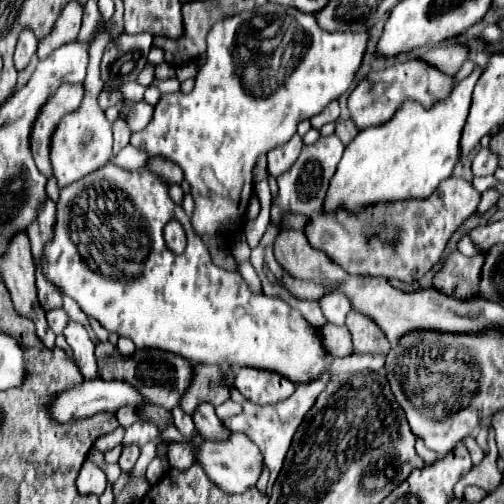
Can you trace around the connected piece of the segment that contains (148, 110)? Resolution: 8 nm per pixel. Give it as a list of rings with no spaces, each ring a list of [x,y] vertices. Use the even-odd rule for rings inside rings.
[[[126,102],[126,106],[122,108],[122,114],[126,116],[130,128],[134,132],[138,132],[138,130],[142,130],[152,120],[154,106],[146,104],[146,102]]]

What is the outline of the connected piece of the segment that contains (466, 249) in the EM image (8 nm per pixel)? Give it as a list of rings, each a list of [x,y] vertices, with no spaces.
[[[464,236],[458,244],[458,250],[464,254],[464,256],[476,256],[476,254],[486,254],[484,250],[480,250],[468,236]]]

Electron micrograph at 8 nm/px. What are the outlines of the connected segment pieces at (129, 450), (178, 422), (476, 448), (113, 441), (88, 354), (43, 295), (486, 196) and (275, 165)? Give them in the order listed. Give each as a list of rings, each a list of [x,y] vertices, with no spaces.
[[[126,446],[126,448],[122,450],[120,462],[118,462],[120,468],[122,468],[122,472],[130,472],[130,470],[134,468],[138,456],[140,456],[140,448],[138,448],[138,446]]]
[[[180,406],[172,408],[172,420],[174,420],[174,426],[178,428],[178,432],[180,432],[182,436],[186,436],[186,438],[194,436],[194,422],[192,422],[190,414],[182,412]]]
[[[465,438],[463,442],[464,444],[466,444],[469,450],[473,466],[478,465],[484,457],[483,449],[477,444],[477,442],[473,438]]]
[[[118,428],[118,430],[114,430],[112,434],[100,436],[100,438],[94,442],[94,448],[100,450],[100,452],[108,452],[108,450],[112,450],[114,446],[118,446],[118,444],[122,442],[122,436],[124,436],[124,428]]]
[[[68,320],[66,328],[64,328],[64,338],[68,342],[68,346],[74,352],[74,360],[82,372],[84,378],[96,378],[96,356],[94,356],[94,342],[90,340],[86,328],[78,322]]]
[[[40,268],[36,270],[36,288],[38,288],[38,302],[42,310],[54,310],[62,308],[62,294],[58,290],[52,290],[48,282],[44,282],[44,274],[40,274]]]
[[[488,190],[488,192],[484,192],[484,194],[482,194],[482,200],[480,200],[478,208],[476,208],[476,214],[478,214],[478,216],[486,214],[492,206],[498,204],[498,198],[500,198],[500,196],[498,196],[496,190]]]
[[[294,134],[290,138],[290,142],[272,148],[268,152],[268,170],[270,170],[270,174],[274,178],[278,178],[280,174],[284,174],[292,166],[292,162],[298,158],[300,148],[302,148],[302,138],[298,134]]]

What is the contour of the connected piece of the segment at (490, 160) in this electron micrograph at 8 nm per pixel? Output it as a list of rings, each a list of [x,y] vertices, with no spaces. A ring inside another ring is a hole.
[[[482,148],[472,160],[472,174],[474,176],[490,176],[490,174],[494,174],[496,168],[498,168],[496,156],[488,148]]]

